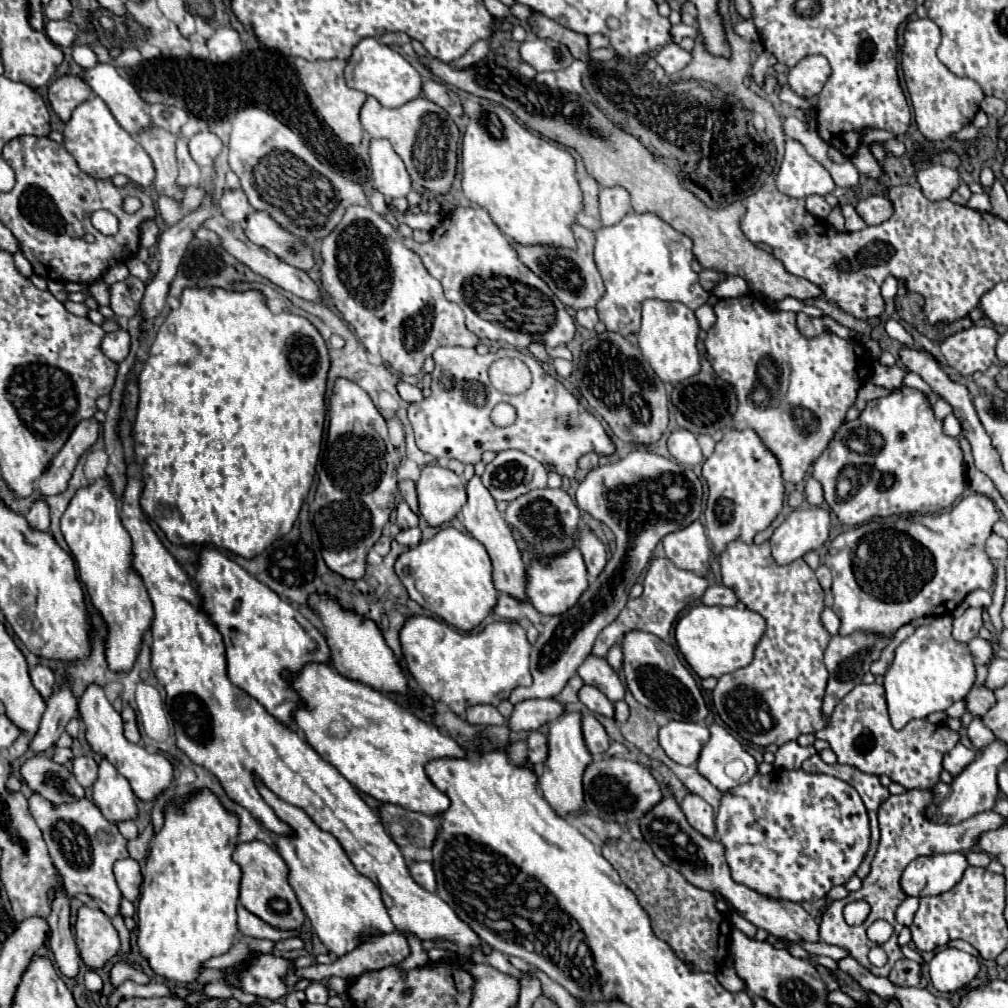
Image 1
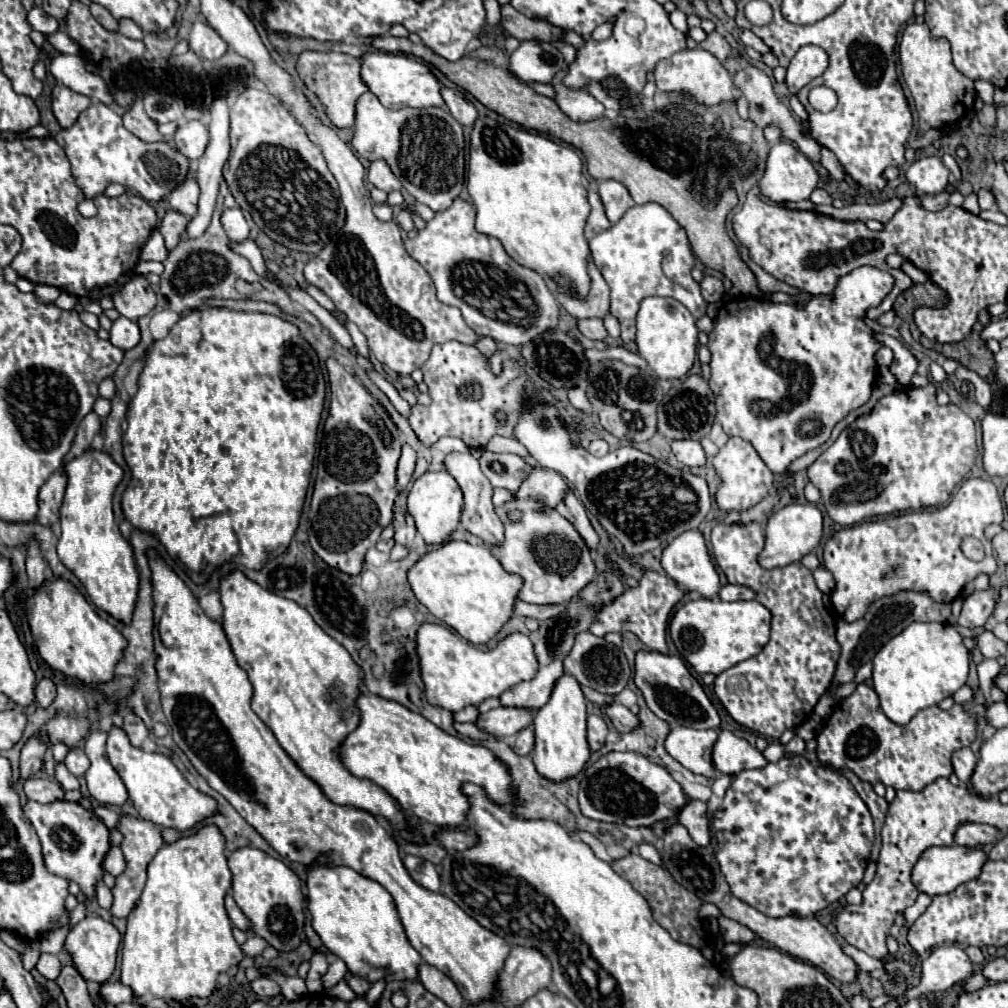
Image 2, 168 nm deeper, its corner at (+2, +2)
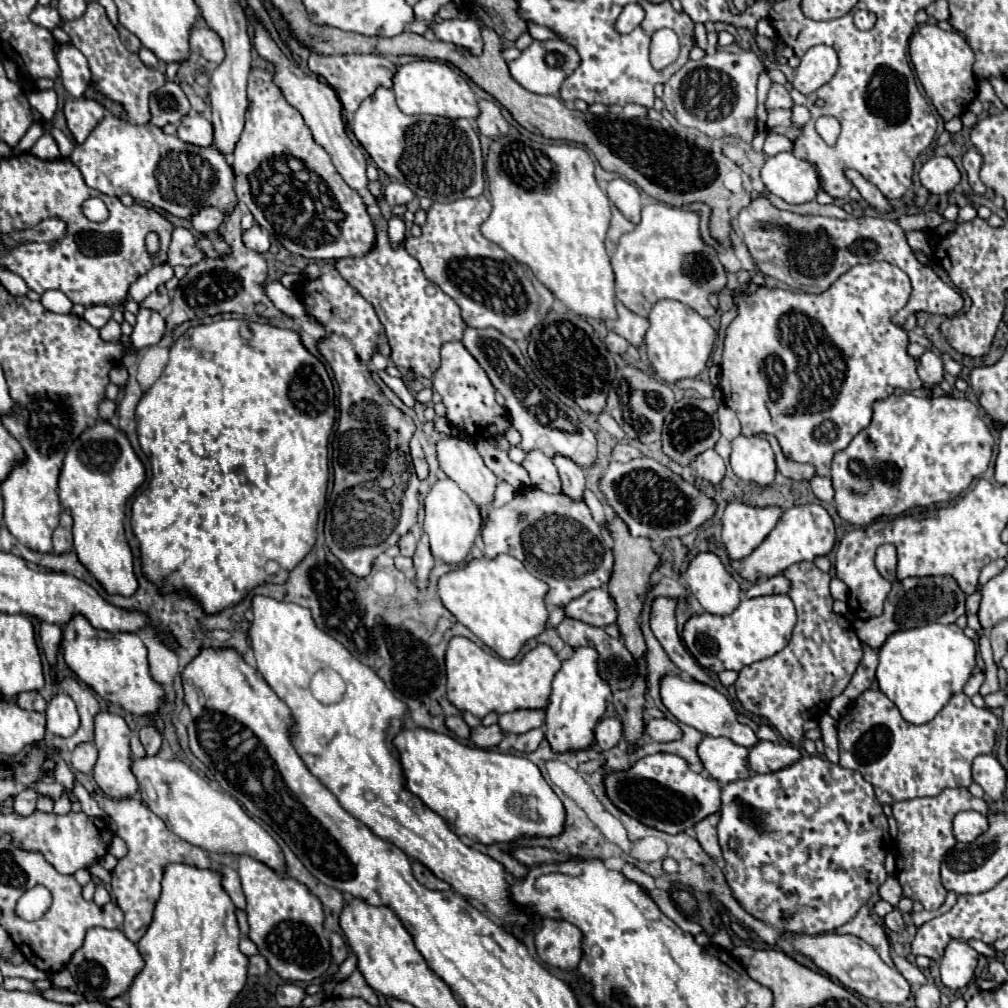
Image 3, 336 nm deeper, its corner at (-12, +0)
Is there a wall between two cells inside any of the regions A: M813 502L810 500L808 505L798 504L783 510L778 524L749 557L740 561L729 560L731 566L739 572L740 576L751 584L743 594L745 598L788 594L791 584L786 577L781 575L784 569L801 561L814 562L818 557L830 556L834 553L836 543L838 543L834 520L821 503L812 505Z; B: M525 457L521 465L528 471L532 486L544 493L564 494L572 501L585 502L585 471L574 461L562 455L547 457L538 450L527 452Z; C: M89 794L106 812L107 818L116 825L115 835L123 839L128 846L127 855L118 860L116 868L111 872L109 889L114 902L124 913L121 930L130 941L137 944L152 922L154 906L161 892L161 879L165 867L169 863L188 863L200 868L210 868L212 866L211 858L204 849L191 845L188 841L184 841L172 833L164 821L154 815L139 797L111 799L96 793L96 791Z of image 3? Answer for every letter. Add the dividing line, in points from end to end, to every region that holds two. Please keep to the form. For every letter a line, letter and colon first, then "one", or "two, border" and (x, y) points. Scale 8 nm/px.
A: two, border (780, 574), (757, 579), (751, 584)
B: two, border (553, 458), (552, 462), (559, 475), (563, 493)
C: one

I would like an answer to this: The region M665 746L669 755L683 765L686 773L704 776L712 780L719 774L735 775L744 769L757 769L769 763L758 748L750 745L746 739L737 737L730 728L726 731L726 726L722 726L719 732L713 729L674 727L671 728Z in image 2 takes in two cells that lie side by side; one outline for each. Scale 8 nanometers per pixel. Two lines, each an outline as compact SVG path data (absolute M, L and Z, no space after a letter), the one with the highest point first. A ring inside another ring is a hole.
M726 726L719 730L712 759L719 774L725 775L735 775L744 769L757 769L769 763L758 748L737 737L730 728L726 731Z
M687 727L671 728L666 739L666 751L683 765L686 773L714 779L719 776L712 759L714 744L719 732L713 729L698 730Z

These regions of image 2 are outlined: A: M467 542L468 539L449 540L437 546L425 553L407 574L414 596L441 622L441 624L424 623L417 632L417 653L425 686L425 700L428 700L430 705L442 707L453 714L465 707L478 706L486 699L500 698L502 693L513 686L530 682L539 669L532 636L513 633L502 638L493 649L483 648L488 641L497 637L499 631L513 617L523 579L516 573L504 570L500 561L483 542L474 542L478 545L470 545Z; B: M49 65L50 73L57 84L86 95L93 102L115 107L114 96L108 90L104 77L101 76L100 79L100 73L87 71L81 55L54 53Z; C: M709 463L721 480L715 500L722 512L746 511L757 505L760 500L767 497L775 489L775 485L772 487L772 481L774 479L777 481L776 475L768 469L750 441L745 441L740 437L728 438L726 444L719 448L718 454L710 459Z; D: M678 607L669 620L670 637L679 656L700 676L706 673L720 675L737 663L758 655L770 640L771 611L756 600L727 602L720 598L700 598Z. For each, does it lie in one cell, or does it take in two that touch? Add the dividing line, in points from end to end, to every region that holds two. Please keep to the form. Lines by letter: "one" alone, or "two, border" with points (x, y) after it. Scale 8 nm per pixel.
A: two, border (441, 624), (450, 627), (464, 639), (482, 647)
B: one
C: one
D: one

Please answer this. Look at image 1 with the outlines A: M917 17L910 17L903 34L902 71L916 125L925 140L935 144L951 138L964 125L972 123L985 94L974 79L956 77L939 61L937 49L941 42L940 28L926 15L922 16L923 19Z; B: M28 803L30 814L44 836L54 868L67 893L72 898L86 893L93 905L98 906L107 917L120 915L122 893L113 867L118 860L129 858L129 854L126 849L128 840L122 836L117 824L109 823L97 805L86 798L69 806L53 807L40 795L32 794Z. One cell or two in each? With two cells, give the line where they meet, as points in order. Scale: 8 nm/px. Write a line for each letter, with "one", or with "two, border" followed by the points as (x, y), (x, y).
A: one
B: one

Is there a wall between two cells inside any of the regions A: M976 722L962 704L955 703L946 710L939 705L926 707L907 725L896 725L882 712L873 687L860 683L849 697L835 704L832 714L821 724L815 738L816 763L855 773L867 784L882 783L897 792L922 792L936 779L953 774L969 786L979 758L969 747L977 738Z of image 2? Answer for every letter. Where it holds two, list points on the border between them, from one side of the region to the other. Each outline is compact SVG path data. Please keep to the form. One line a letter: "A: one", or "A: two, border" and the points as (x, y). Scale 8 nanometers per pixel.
A: two, border (968, 747), (959, 748), (950, 758), (954, 773)

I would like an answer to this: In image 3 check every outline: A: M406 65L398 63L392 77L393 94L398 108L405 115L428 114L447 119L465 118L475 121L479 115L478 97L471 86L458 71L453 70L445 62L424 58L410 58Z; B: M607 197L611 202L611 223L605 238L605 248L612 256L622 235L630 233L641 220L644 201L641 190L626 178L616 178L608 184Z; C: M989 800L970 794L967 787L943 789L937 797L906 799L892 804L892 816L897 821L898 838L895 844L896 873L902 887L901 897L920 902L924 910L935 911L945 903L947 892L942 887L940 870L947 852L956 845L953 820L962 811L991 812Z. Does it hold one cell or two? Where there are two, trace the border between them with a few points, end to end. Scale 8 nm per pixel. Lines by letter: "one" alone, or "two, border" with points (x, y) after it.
A: one
B: two, border (611, 204), (622, 214), (634, 226)
C: one

